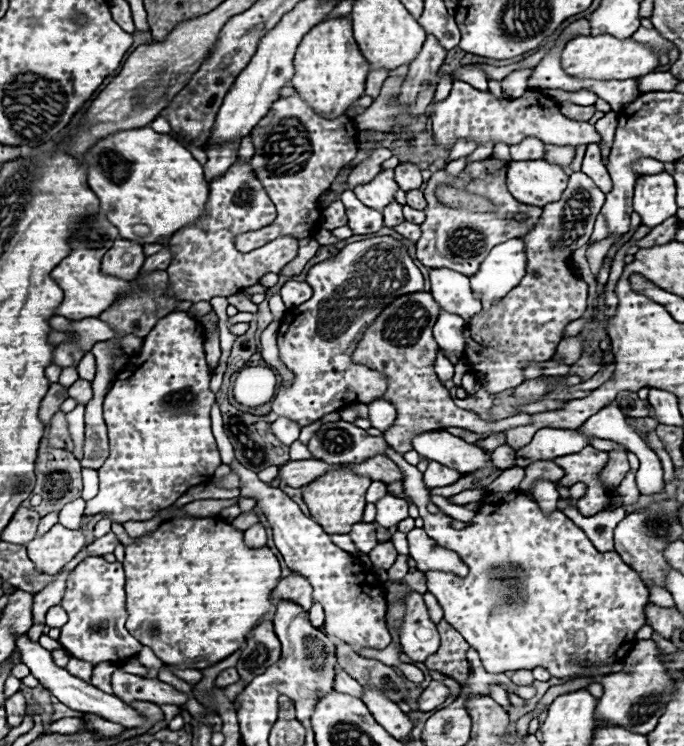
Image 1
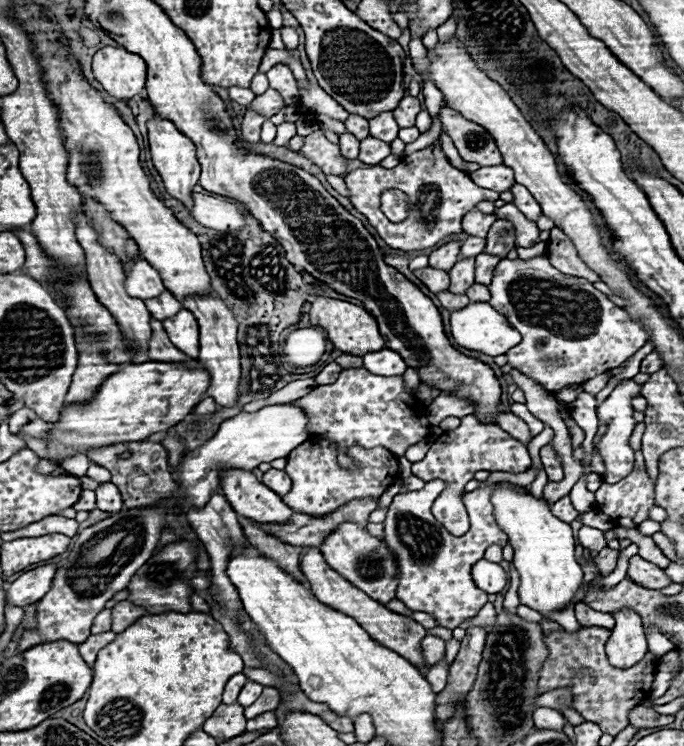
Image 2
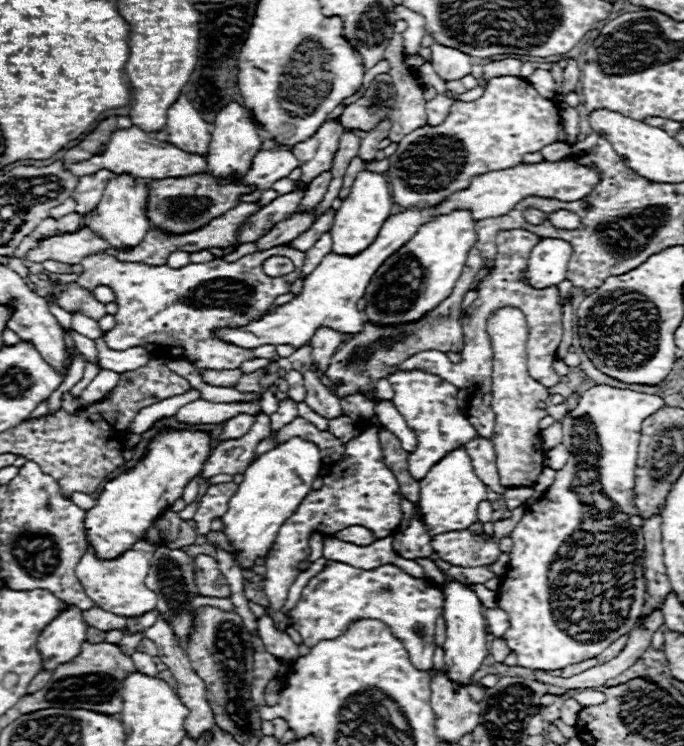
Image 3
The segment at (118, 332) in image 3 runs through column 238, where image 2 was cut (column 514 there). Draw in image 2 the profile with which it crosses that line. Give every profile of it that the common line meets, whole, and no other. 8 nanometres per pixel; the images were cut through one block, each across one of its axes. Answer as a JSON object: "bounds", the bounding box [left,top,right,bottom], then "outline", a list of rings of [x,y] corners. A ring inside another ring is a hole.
{"bounds":[488,254,650,392],"outline":[[[542,254],[532,260],[500,260],[494,268],[494,276],[488,288],[492,292],[490,304],[500,310],[500,314],[504,314],[508,322],[516,326],[516,330],[520,330],[522,334],[520,346],[508,350],[508,364],[524,372],[528,378],[534,378],[548,392],[558,392],[562,388],[576,386],[620,366],[650,338],[650,332],[644,324],[632,320],[632,316],[624,308],[616,306],[606,294],[596,290],[592,282],[576,276],[566,276],[552,268],[548,262],[548,254]]]}

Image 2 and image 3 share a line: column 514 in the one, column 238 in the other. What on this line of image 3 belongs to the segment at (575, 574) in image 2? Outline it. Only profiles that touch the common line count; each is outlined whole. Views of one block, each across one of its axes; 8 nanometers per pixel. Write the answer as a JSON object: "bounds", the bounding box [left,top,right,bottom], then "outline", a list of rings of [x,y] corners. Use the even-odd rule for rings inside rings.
{"bounds":[222,438,320,568],"outline":[[[290,438],[248,466],[244,480],[240,482],[236,494],[230,498],[228,510],[222,516],[222,532],[230,540],[230,546],[236,548],[234,562],[240,568],[252,568],[256,558],[268,554],[280,526],[294,514],[306,494],[310,494],[320,464],[320,448],[314,442]]]}

